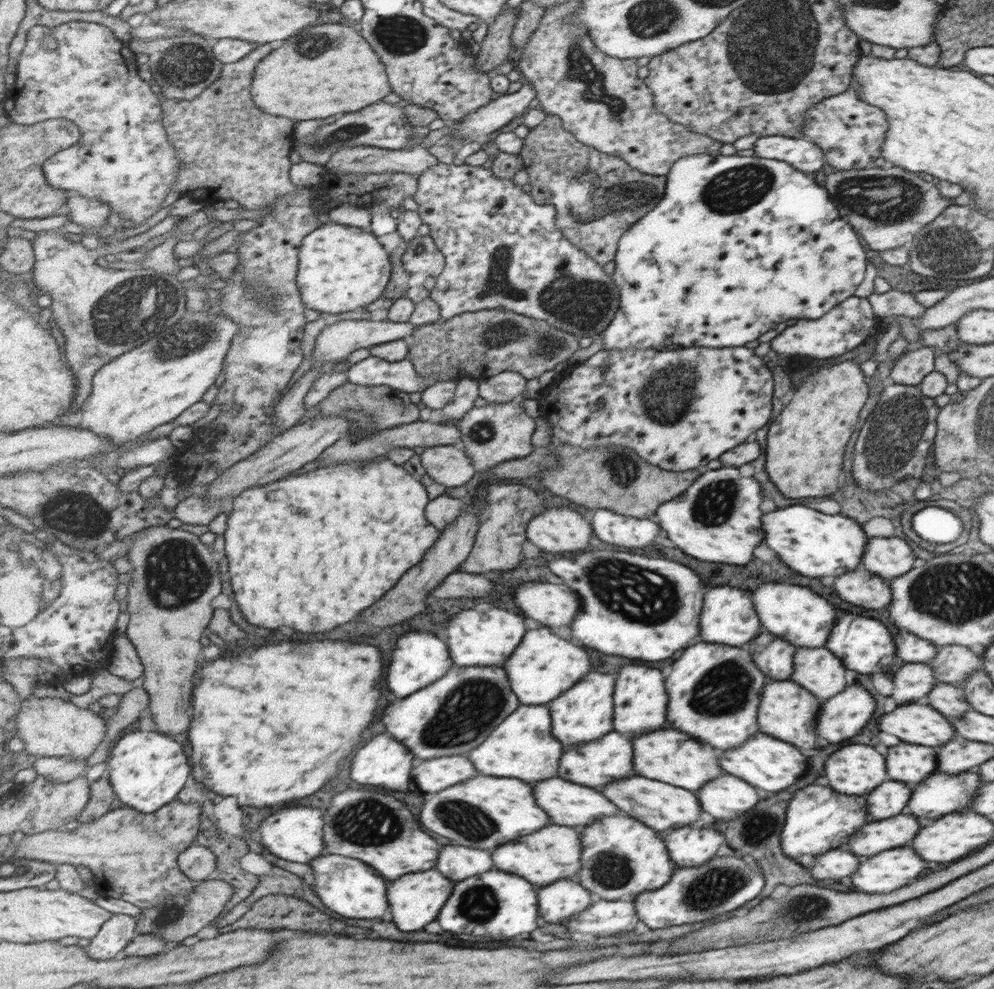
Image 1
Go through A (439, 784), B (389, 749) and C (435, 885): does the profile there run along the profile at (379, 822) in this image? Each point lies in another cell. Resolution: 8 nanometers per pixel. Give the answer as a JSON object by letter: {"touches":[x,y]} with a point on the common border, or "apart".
{"A":"apart","B":{"touches":[377,788]},"C":{"touches":[412,873]}}

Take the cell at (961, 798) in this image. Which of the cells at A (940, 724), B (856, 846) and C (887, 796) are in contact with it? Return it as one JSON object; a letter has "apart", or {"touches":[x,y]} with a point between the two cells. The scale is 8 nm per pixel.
{"A":"apart","B":{"touches":[912,815]},"C":{"touches":[909,799]}}

